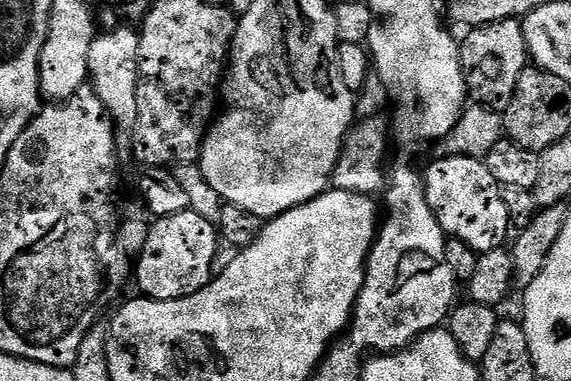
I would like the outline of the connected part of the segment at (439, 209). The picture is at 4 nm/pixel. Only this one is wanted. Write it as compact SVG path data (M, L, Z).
M445 155L440 158L434 161L423 178L425 196L446 236L471 245L471 249L478 253L505 247L511 235L511 224L505 192L495 181L491 169L487 169L480 158L471 155Z

